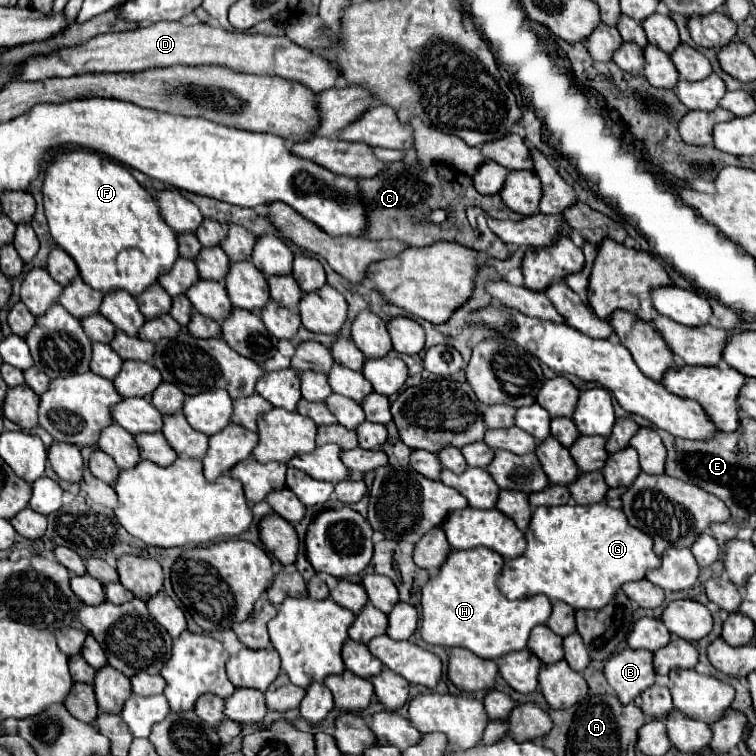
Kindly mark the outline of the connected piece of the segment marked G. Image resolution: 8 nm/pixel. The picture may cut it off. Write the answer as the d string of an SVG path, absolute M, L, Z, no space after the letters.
M606 502L588 504L588 506L540 506L532 512L530 526L524 534L526 550L518 558L506 558L500 576L496 578L498 590L508 600L528 598L534 594L546 594L550 600L562 600L572 608L590 608L600 610L612 598L612 594L620 592L620 586L630 580L642 580L646 570L658 568L660 558L652 550L652 538L642 530L636 530L628 524L622 510L610 508Z

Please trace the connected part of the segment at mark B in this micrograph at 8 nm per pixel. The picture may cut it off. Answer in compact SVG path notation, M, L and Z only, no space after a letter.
M626 648L614 654L604 664L604 678L622 704L632 702L654 684L656 674L652 670L652 652Z

